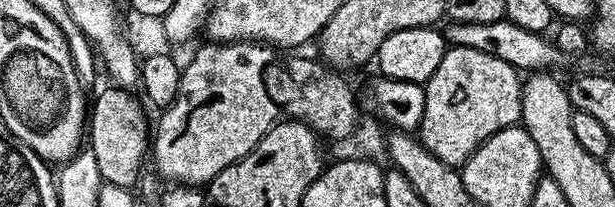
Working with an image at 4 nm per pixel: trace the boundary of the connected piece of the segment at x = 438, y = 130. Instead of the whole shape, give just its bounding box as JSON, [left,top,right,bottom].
[421,46,523,167]

